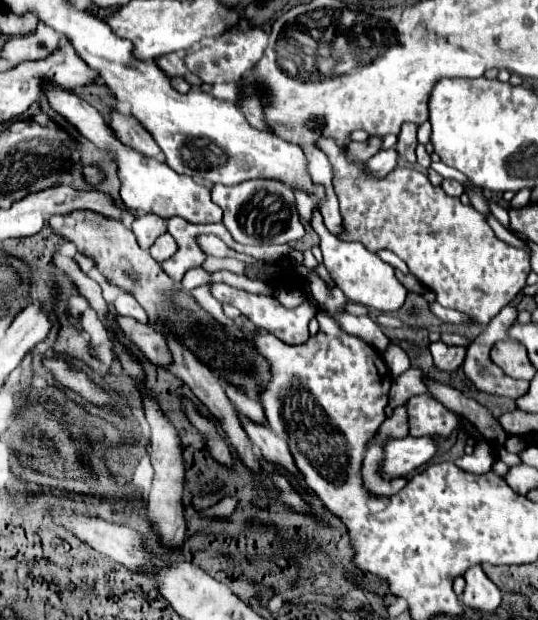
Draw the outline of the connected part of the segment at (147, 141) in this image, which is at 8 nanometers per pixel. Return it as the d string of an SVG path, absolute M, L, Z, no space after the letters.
M113 111L111 113L111 129L115 131L117 139L121 139L121 143L125 143L127 147L133 147L135 151L139 151L145 157L165 162L164 153L157 147L155 139L135 119L131 119L131 115Z

